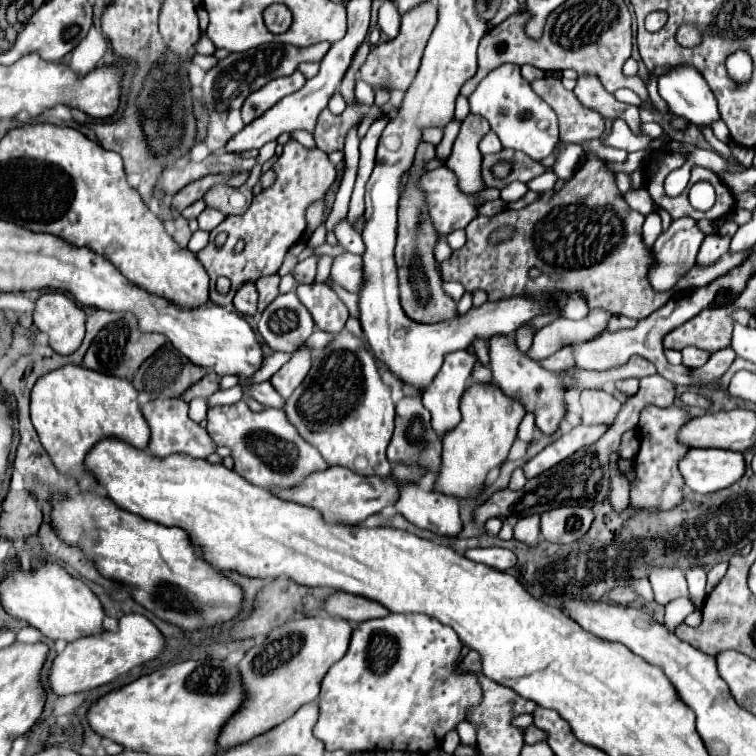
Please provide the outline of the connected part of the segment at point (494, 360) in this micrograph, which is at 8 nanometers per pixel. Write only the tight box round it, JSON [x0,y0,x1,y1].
[490,336,566,436]

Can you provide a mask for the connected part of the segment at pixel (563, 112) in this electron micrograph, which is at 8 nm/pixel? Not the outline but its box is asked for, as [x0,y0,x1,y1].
[532,78,604,142]

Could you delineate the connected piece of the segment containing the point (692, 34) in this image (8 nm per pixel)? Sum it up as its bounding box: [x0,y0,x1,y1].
[676,24,702,48]

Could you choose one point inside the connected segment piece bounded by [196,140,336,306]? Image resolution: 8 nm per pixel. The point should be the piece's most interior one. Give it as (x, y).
(277, 218)

